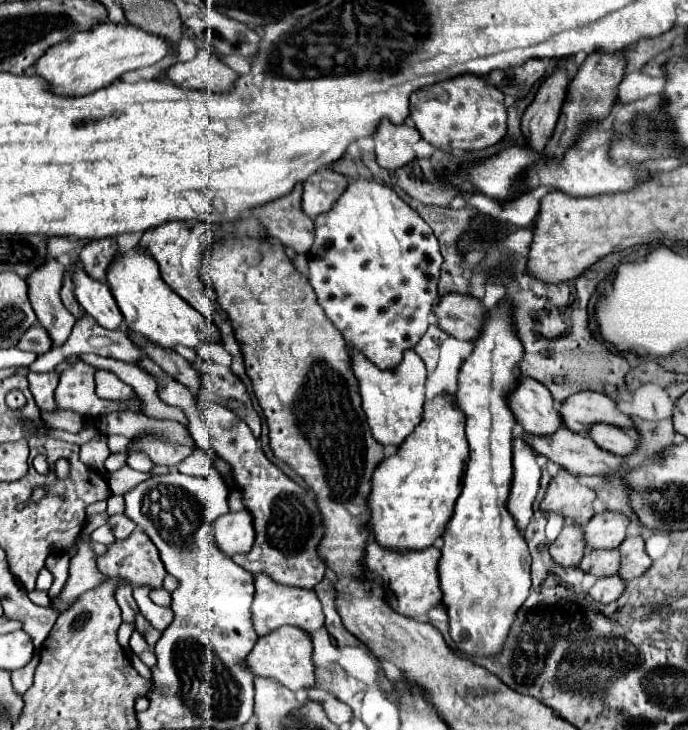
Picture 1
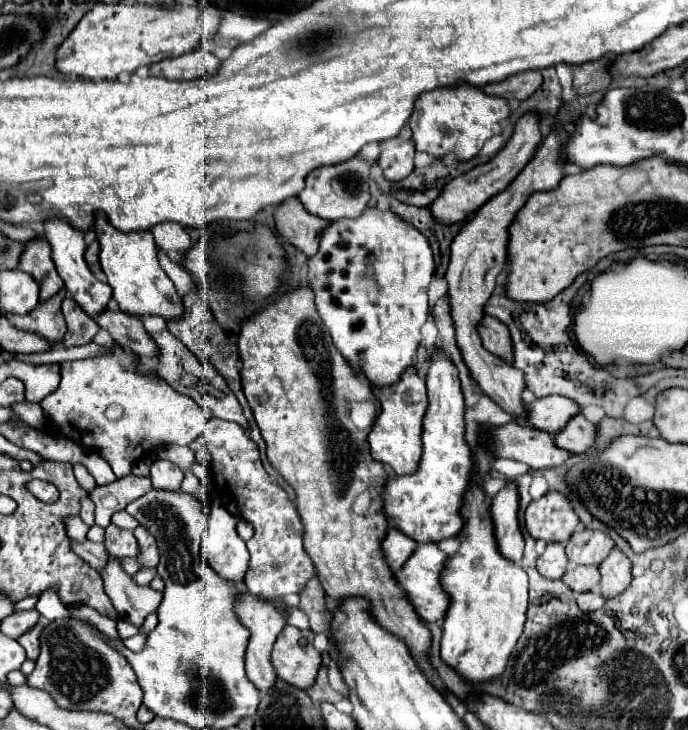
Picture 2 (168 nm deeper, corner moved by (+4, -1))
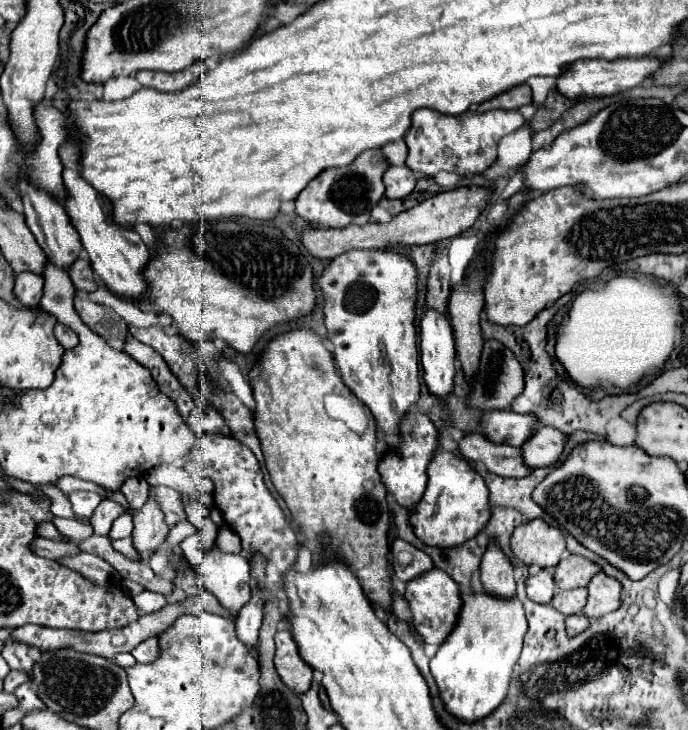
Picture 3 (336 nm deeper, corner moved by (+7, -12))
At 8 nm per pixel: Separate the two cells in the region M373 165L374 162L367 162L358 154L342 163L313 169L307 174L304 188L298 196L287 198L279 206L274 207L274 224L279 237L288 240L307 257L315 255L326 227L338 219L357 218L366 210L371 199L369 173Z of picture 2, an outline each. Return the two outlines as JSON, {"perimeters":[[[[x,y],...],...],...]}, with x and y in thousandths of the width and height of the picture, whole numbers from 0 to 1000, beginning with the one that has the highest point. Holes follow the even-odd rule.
{"perimeters":[[[[516,212],[504,221],[459,229],[446,238],[443,253],[433,271],[449,292],[468,300],[485,304],[499,299],[519,299],[532,288],[539,273],[536,249],[539,248],[539,227],[544,222],[533,222],[525,212]]],[[[433,268],[417,271],[397,288],[400,315],[406,325],[419,329],[446,352],[458,349],[465,338],[469,315],[483,304],[449,292]]]]}

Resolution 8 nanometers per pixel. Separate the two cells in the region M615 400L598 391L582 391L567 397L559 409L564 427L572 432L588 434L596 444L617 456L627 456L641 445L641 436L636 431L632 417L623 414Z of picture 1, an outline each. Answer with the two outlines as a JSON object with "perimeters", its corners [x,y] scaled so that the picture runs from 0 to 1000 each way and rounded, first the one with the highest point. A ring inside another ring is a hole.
{"perimeters":[[[[846,536],[826,542],[813,564],[820,585],[842,595],[855,595],[860,582],[875,579],[924,588],[919,571],[906,567],[894,552],[875,537]]],[[[865,581],[855,590],[855,597],[866,608],[897,625],[911,625],[932,610],[932,597],[924,588],[906,586],[890,581]]]]}

